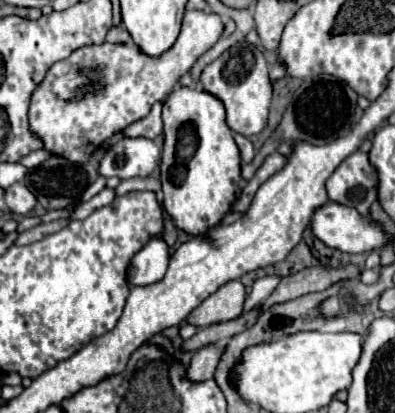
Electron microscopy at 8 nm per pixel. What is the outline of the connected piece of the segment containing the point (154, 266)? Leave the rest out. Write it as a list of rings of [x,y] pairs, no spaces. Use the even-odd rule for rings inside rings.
[[[162,239],[150,241],[136,257],[132,259],[128,267],[128,283],[132,287],[146,287],[154,285],[156,281],[162,281],[170,261],[170,251]]]

